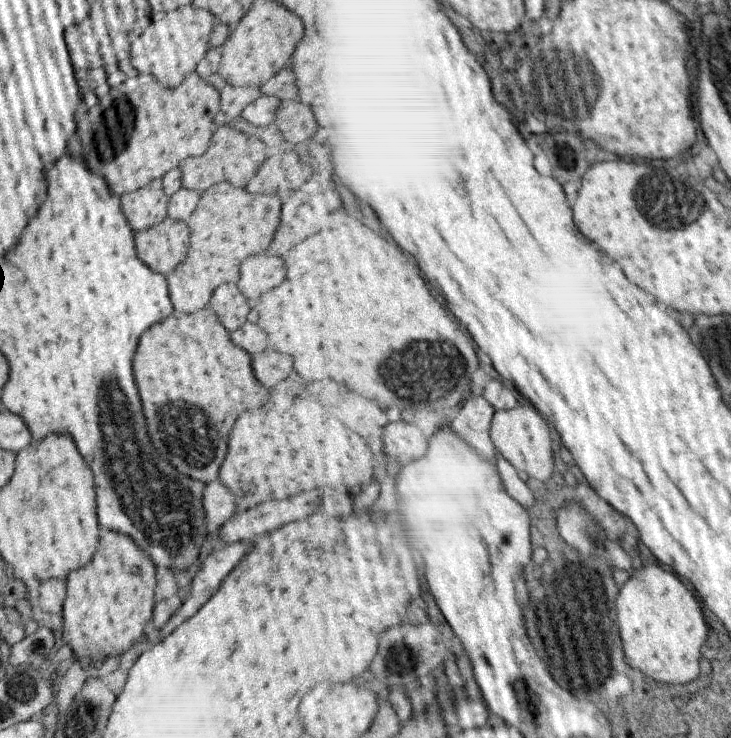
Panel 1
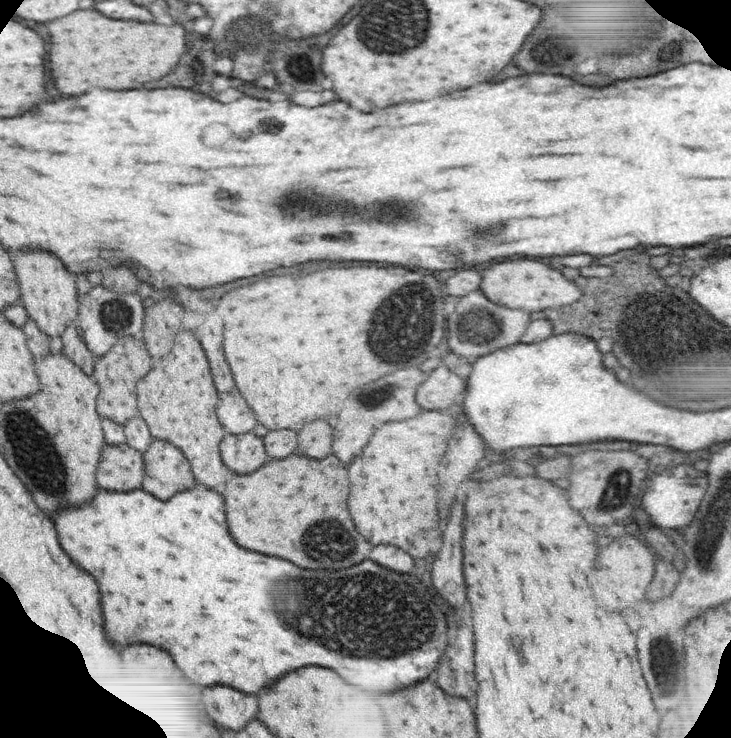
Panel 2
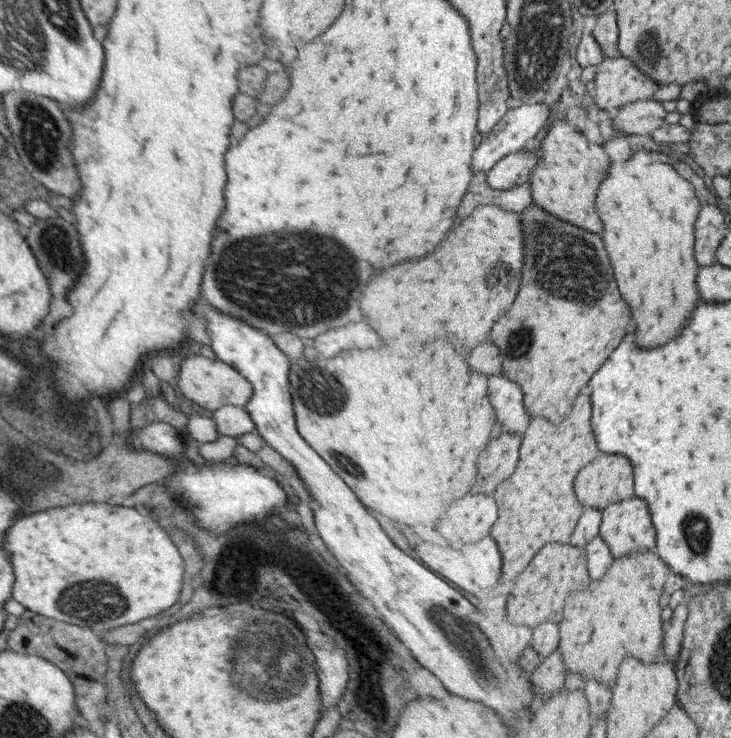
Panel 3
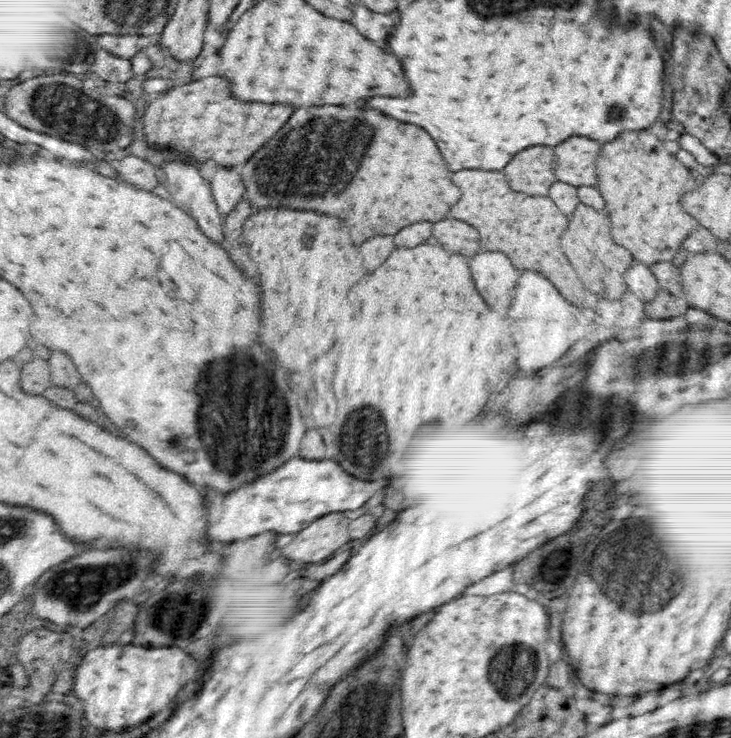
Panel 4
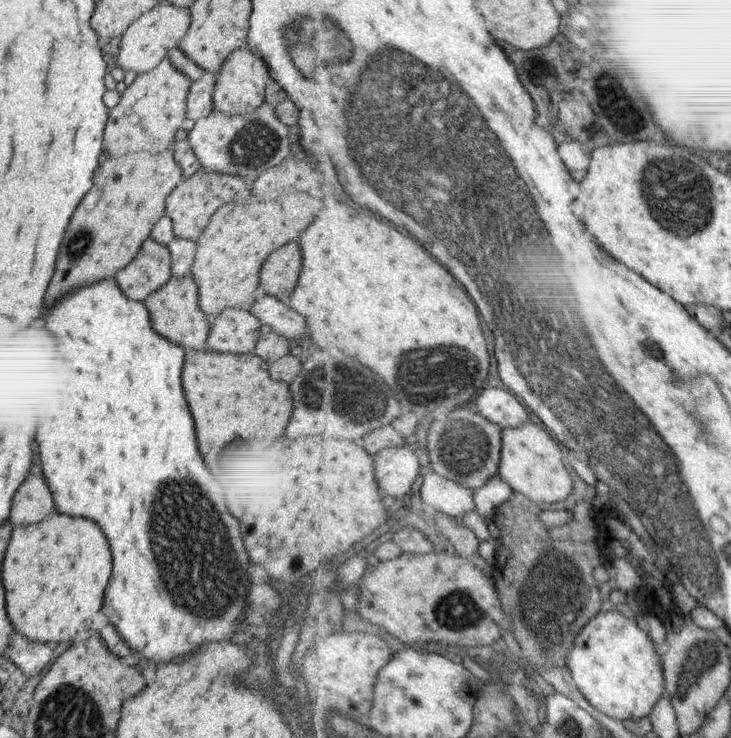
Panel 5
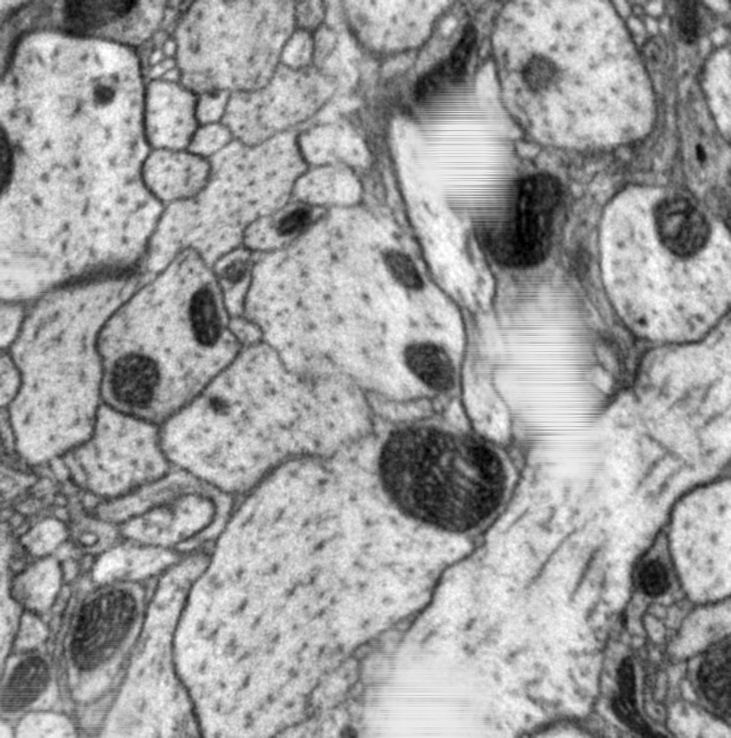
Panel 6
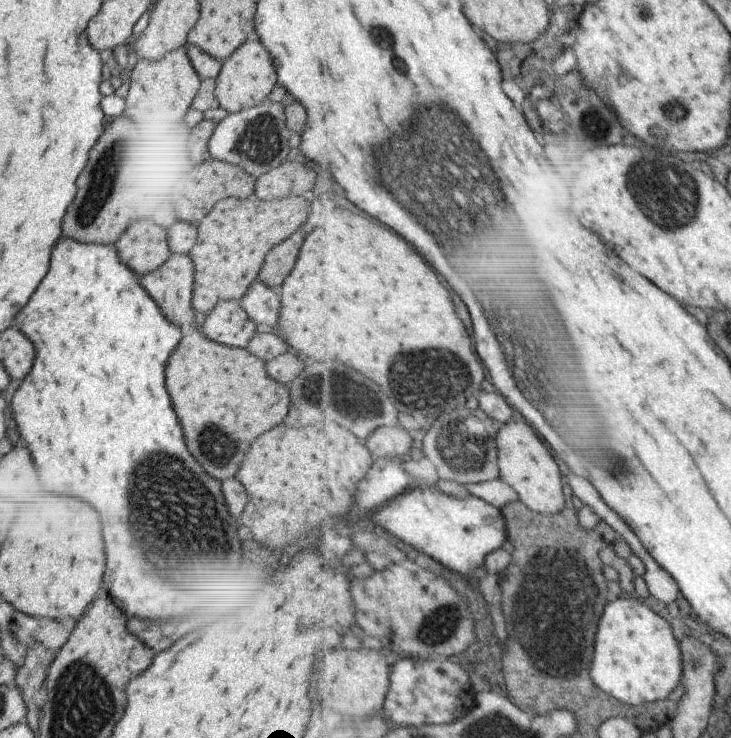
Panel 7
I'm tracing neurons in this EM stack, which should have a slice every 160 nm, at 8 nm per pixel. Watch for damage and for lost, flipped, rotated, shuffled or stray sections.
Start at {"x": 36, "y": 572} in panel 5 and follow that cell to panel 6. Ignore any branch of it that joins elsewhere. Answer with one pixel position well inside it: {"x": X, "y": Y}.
{"x": 60, "y": 372}

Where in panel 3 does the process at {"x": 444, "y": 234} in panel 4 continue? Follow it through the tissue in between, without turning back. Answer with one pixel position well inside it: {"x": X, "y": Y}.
{"x": 498, "y": 460}

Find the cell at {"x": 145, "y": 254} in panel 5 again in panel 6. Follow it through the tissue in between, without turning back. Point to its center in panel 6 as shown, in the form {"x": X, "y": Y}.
{"x": 169, "y": 122}

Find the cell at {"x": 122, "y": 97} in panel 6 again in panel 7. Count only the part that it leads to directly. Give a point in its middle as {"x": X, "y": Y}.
{"x": 94, "y": 412}

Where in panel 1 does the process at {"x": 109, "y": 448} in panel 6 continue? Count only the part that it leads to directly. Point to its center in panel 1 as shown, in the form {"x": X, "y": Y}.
{"x": 107, "y": 605}

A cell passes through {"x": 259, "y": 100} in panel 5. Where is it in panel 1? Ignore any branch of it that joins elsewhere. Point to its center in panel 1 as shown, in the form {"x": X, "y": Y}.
{"x": 261, "y": 45}

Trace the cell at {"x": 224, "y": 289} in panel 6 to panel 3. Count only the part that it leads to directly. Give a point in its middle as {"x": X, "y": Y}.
{"x": 508, "y": 397}

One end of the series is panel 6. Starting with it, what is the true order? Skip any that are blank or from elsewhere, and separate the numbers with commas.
6, 3, 4, 1, 2, 7, 5

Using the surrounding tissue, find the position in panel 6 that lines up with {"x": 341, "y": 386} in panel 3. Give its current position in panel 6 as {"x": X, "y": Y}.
{"x": 416, "y": 373}

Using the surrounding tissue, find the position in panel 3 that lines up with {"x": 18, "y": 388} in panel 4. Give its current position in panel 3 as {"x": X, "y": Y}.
{"x": 225, "y": 54}

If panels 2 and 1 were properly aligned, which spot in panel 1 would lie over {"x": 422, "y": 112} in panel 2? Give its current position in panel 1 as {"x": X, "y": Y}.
{"x": 608, "y": 268}

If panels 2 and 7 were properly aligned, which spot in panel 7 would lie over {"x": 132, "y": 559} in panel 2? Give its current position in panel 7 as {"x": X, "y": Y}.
{"x": 76, "y": 287}

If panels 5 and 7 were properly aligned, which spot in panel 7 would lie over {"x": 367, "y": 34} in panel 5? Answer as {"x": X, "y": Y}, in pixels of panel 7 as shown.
{"x": 370, "y": 35}

